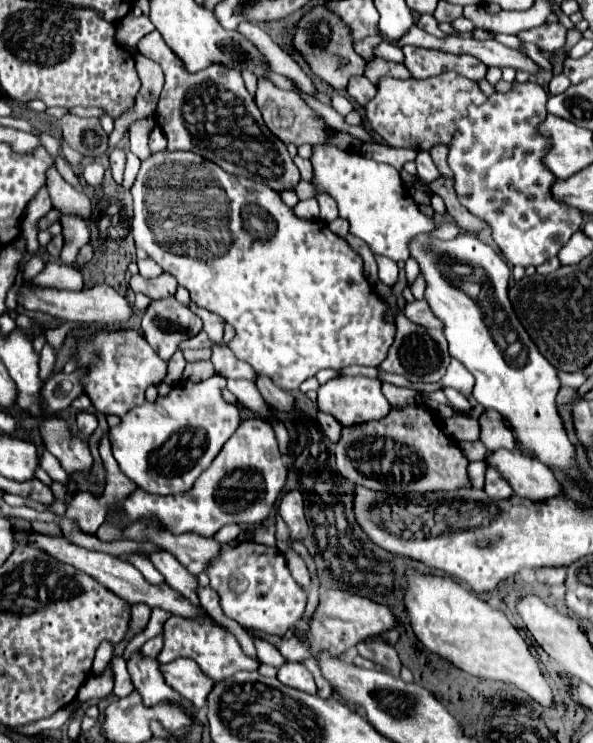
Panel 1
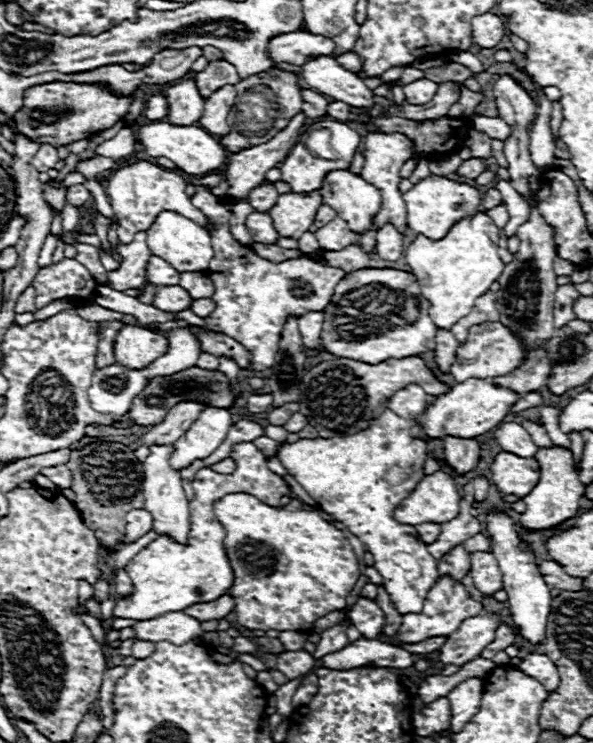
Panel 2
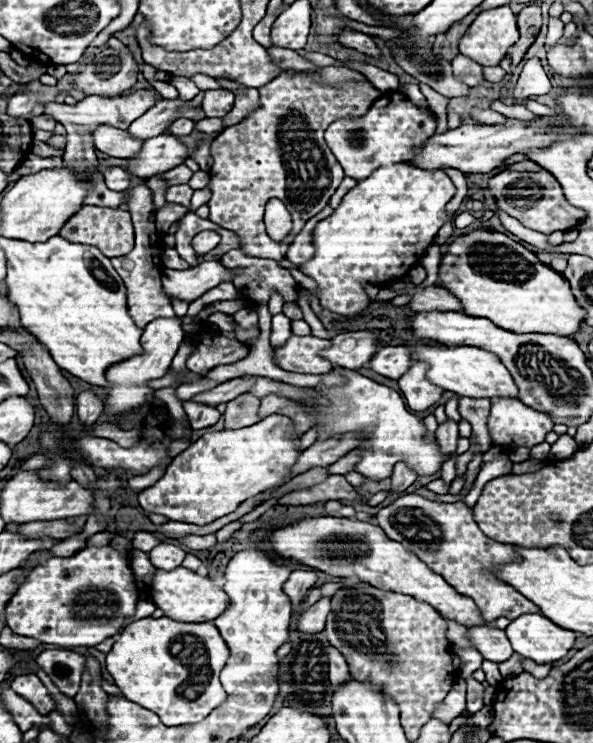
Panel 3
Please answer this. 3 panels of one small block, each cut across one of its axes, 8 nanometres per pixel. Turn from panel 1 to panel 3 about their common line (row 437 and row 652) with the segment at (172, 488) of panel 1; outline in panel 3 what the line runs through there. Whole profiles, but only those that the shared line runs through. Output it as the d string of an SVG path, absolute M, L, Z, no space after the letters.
M162 616L136 620L122 634L118 634L114 648L106 654L106 670L130 702L158 714L166 726L182 726L200 722L216 706L226 702L226 692L222 690L218 676L228 658L230 650L212 622L174 622Z

